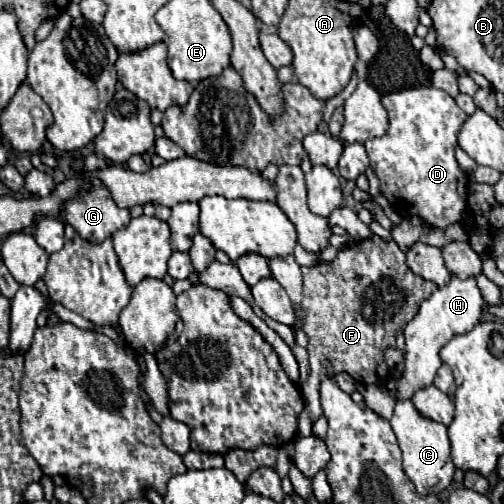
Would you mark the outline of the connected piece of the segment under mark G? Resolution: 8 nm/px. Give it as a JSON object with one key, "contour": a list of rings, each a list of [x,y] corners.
{"contour":[[[94,182],[90,192],[66,202],[64,220],[86,242],[102,244],[114,232],[124,230],[130,224],[130,212],[120,210],[112,198],[108,198],[108,190],[104,190],[100,182]]]}

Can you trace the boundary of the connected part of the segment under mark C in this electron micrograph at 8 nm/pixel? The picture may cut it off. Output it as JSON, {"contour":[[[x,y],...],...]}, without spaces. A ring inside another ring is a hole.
{"contour":[[[410,400],[396,402],[390,426],[398,438],[398,444],[400,444],[402,456],[404,456],[402,468],[404,468],[406,476],[414,482],[416,490],[422,496],[428,496],[428,494],[440,494],[442,490],[450,488],[452,480],[454,480],[456,466],[450,456],[452,446],[450,446],[450,438],[446,434],[446,426],[420,416],[420,412],[414,408],[414,404]]]}

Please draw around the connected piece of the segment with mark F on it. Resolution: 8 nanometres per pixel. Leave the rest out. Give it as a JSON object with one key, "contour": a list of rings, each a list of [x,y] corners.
{"contour":[[[374,236],[374,238],[370,238],[370,240],[362,240],[362,242],[352,242],[352,244],[348,244],[348,246],[344,246],[344,248],[338,252],[338,256],[336,256],[332,262],[320,260],[316,266],[310,266],[310,268],[304,266],[304,268],[302,268],[302,274],[304,274],[304,332],[306,332],[308,340],[310,340],[310,344],[308,344],[308,354],[310,354],[310,376],[308,376],[306,384],[300,386],[300,388],[302,388],[302,396],[304,396],[304,410],[302,410],[300,418],[298,418],[298,432],[300,432],[300,436],[310,436],[310,434],[312,434],[312,424],[322,416],[321,395],[319,390],[322,380],[328,376],[330,366],[332,366],[332,372],[346,372],[346,374],[350,374],[350,376],[352,376],[356,382],[360,382],[360,384],[384,384],[384,382],[386,382],[386,376],[388,376],[388,368],[386,368],[386,362],[384,362],[384,346],[388,346],[388,342],[394,342],[392,336],[396,334],[396,330],[404,330],[406,322],[412,320],[412,318],[416,316],[416,310],[418,310],[420,302],[431,296],[438,287],[433,282],[422,280],[422,278],[414,276],[412,270],[408,270],[406,254],[404,254],[400,248],[396,248],[396,242],[384,242],[384,240],[378,238],[378,236]]]}

